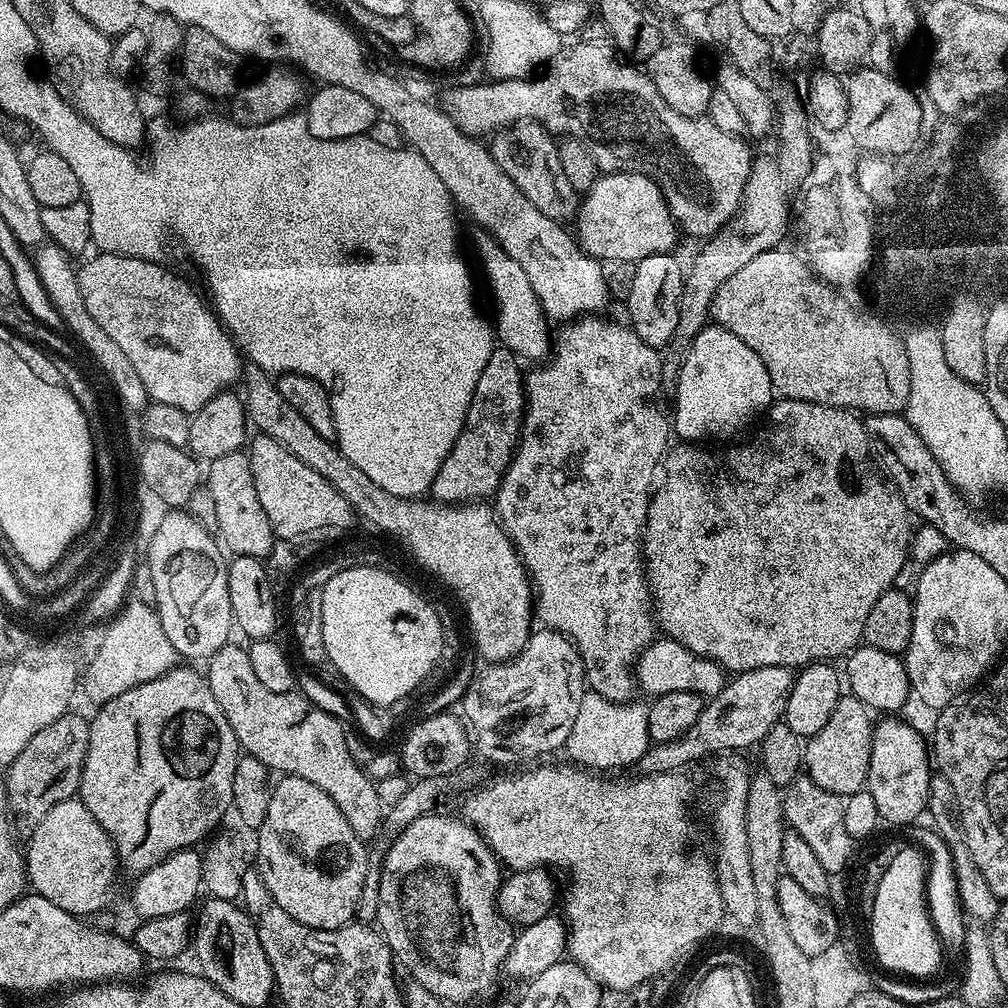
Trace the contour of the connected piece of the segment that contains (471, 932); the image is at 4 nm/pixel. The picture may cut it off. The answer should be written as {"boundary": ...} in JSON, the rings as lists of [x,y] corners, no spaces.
{"boundary":[[[429,814],[410,822],[389,843],[380,889],[374,893],[375,923],[399,967],[404,967],[411,979],[449,1005],[468,1004],[495,990],[512,949],[514,928],[501,916],[496,904],[502,865],[492,853],[492,847],[482,839],[478,829],[459,815],[440,815]]]}

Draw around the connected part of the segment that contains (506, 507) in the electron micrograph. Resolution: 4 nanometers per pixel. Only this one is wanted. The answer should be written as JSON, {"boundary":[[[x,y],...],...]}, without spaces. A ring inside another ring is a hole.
{"boundary":[[[584,314],[573,318],[563,325],[560,333],[555,333],[550,355],[531,373],[527,373],[524,382],[524,422],[520,429],[520,443],[512,456],[510,466],[494,493],[494,511],[503,525],[524,568],[528,571],[534,589],[534,612],[539,623],[546,628],[553,628],[567,636],[577,650],[584,663],[584,679],[591,691],[598,693],[607,700],[628,702],[633,699],[632,691],[637,691],[638,685],[634,675],[634,665],[641,650],[652,643],[658,625],[654,619],[652,598],[648,591],[646,565],[642,555],[644,529],[648,523],[648,501],[654,491],[654,481],[658,469],[664,459],[664,453],[670,447],[670,420],[664,417],[662,409],[656,405],[656,395],[660,392],[662,377],[660,365],[662,356],[657,349],[646,346],[642,338],[627,323],[619,324],[616,320],[603,320],[600,314]]]}

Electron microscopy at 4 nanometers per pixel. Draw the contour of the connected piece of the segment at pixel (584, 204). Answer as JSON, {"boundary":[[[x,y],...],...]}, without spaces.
{"boundary":[[[609,172],[596,179],[594,186],[590,186],[590,190],[583,193],[574,221],[574,235],[580,247],[596,260],[635,262],[654,254],[671,253],[676,244],[678,229],[676,219],[670,214],[668,203],[660,193],[660,188],[650,177],[637,172]]]}

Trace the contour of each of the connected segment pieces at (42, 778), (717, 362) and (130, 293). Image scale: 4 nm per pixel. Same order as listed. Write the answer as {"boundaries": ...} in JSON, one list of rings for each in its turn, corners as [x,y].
{"boundaries":[[[[69,710],[62,718],[50,722],[46,730],[38,730],[22,751],[16,753],[14,762],[7,765],[8,806],[19,823],[21,820],[27,826],[35,826],[58,802],[66,802],[79,793],[90,742],[89,723],[87,715],[79,716],[76,710]]],[[[705,326],[692,340],[682,357],[676,387],[674,432],[684,442],[712,442],[715,436],[732,436],[740,432],[756,415],[773,403],[774,389],[762,358],[734,338],[730,330]]],[[[100,252],[93,260],[79,265],[76,277],[82,290],[82,302],[86,302],[86,310],[90,310],[90,318],[94,318],[94,322],[98,322],[98,326],[102,326],[102,330],[114,338],[122,354],[130,358],[149,397],[155,403],[178,406],[178,410],[194,414],[206,406],[210,398],[231,389],[232,383],[241,379],[242,353],[220,323],[215,311],[206,303],[205,297],[200,297],[178,273],[162,265],[154,260],[142,260],[139,256]]]]}

